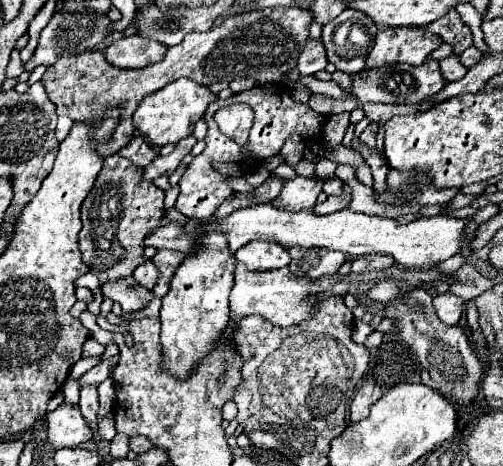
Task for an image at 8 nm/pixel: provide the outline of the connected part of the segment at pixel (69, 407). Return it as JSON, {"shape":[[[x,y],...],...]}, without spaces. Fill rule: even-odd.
{"shape":[[[68,402],[60,404],[54,412],[46,414],[46,420],[48,420],[48,442],[54,448],[74,448],[90,440],[90,428],[86,428],[86,420],[76,404],[68,404]]]}

